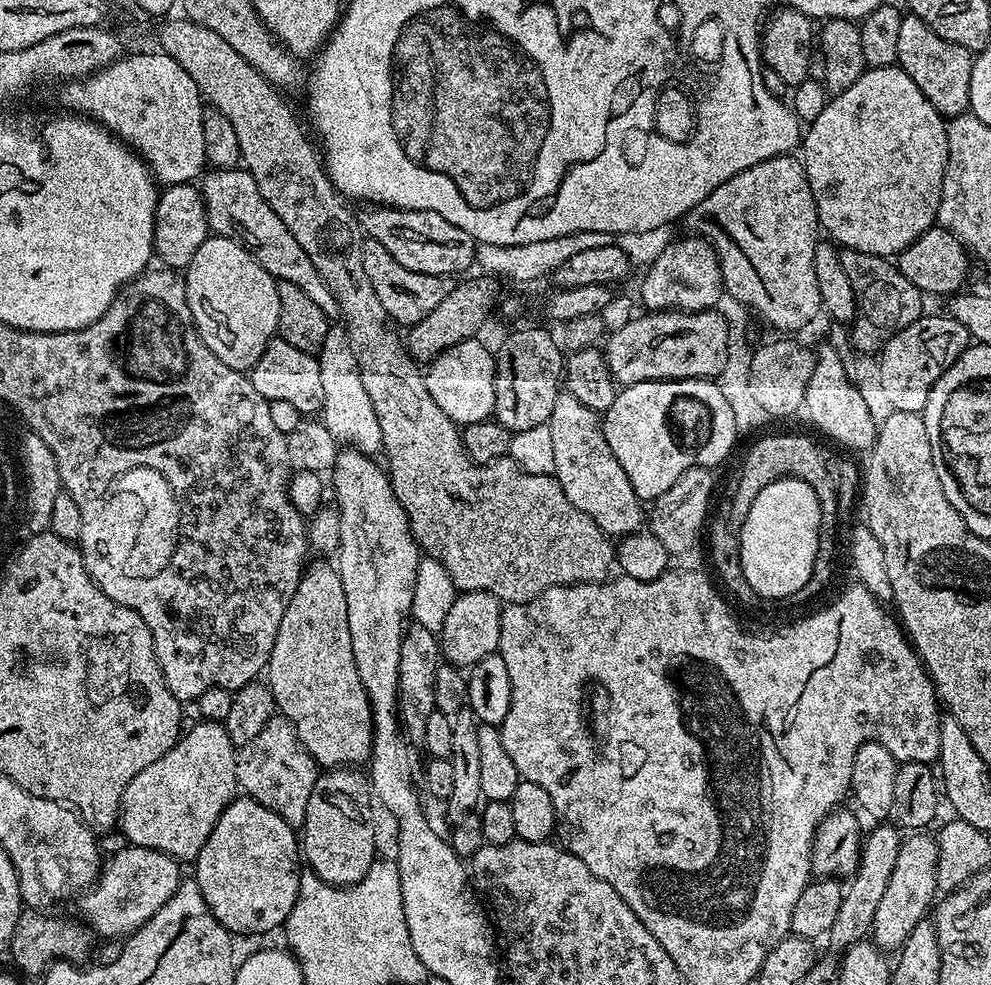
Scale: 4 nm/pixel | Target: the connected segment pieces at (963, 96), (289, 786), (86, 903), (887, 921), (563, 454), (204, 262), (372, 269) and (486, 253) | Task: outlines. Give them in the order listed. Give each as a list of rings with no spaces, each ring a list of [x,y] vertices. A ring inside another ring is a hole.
[[[904,16],[902,27],[898,33],[898,58],[896,64],[910,78],[914,78],[914,86],[926,94],[930,106],[938,110],[941,116],[951,118],[969,111],[970,102],[970,70],[972,69],[973,53],[954,42],[946,42],[946,38],[938,38],[926,22],[917,16]]]
[[[272,716],[268,725],[236,753],[236,782],[239,791],[274,810],[290,825],[303,825],[306,802],[318,775],[316,760],[302,746],[294,726],[285,716]]]
[[[123,847],[109,860],[107,857],[95,884],[79,897],[79,919],[91,928],[97,937],[131,936],[143,924],[150,922],[150,918],[154,918],[154,914],[158,914],[158,910],[166,906],[166,902],[170,902],[182,879],[181,861],[174,857],[153,848]]]
[[[912,834],[903,841],[898,852],[898,862],[894,862],[894,874],[890,874],[890,883],[882,894],[882,902],[874,912],[871,939],[881,950],[899,950],[906,942],[910,930],[929,915],[938,896],[940,878],[940,849],[937,841],[928,834]],[[933,899],[933,900],[932,900]],[[929,907],[929,908],[928,908]]]
[[[564,390],[554,402],[547,425],[554,441],[554,475],[566,498],[609,537],[623,538],[641,531],[640,523],[646,520],[645,505],[634,494],[626,470],[618,466],[610,442],[606,442],[601,413],[582,406],[574,394]]]
[[[210,234],[183,273],[198,334],[226,366],[247,373],[278,332],[278,281],[239,240]]]
[[[365,239],[362,247],[370,286],[374,286],[374,294],[378,294],[378,298],[382,301],[382,310],[386,310],[389,321],[397,325],[404,324],[403,326],[422,322],[422,318],[426,318],[430,310],[435,310],[442,303],[442,298],[446,298],[446,294],[450,294],[454,283],[453,277],[418,274],[418,270],[406,270],[406,266],[394,262],[388,251],[373,240]]]
[[[655,228],[649,232],[603,232],[602,230],[586,230],[574,234],[562,234],[558,238],[542,238],[542,242],[526,242],[518,246],[498,246],[497,244],[476,245],[475,267],[481,273],[503,278],[505,281],[517,280],[520,284],[528,284],[531,280],[540,280],[543,276],[551,277],[574,254],[581,250],[594,250],[598,246],[618,246],[628,256],[633,265],[647,266],[655,256],[662,254],[665,244],[672,243],[674,236],[668,228]]]

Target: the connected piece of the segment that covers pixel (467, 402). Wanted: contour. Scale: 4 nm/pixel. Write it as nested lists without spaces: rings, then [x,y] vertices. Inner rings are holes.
[[[480,338],[458,342],[458,346],[450,346],[441,352],[427,365],[424,381],[438,410],[442,410],[442,414],[446,414],[446,418],[453,420],[457,426],[482,422],[494,413],[496,358],[493,349],[488,349]]]

